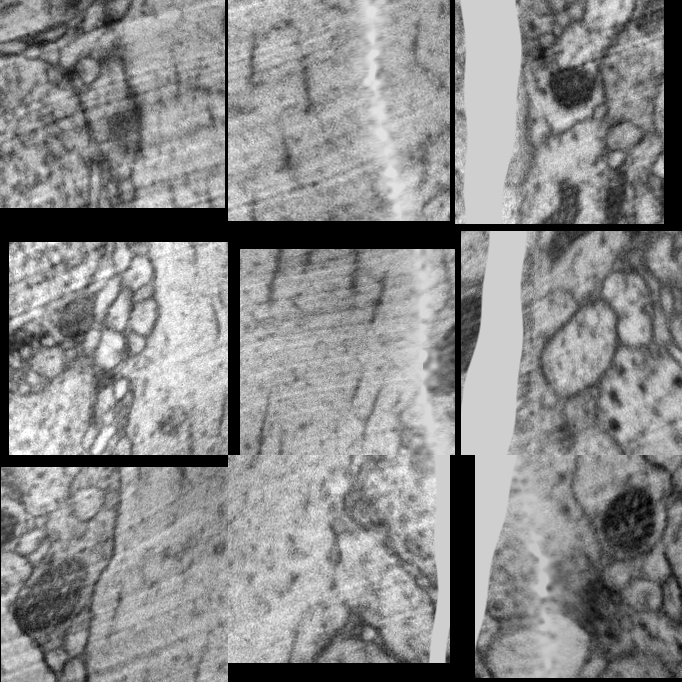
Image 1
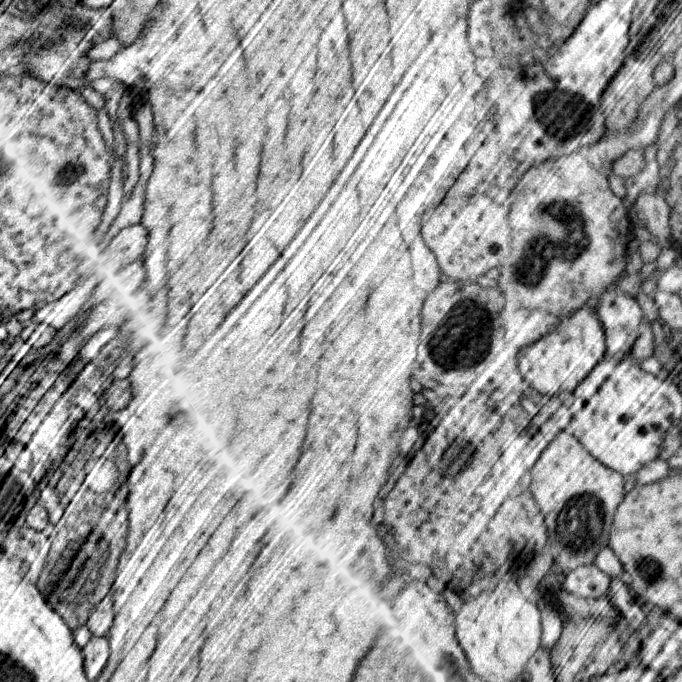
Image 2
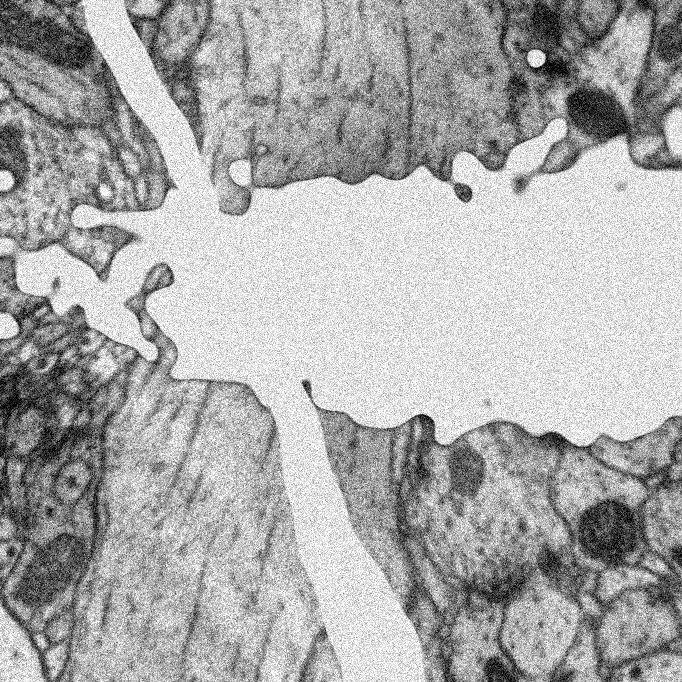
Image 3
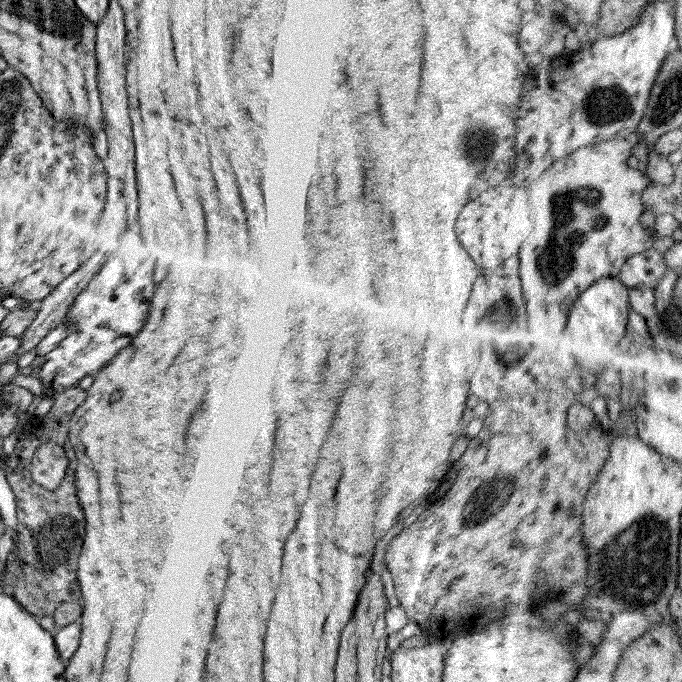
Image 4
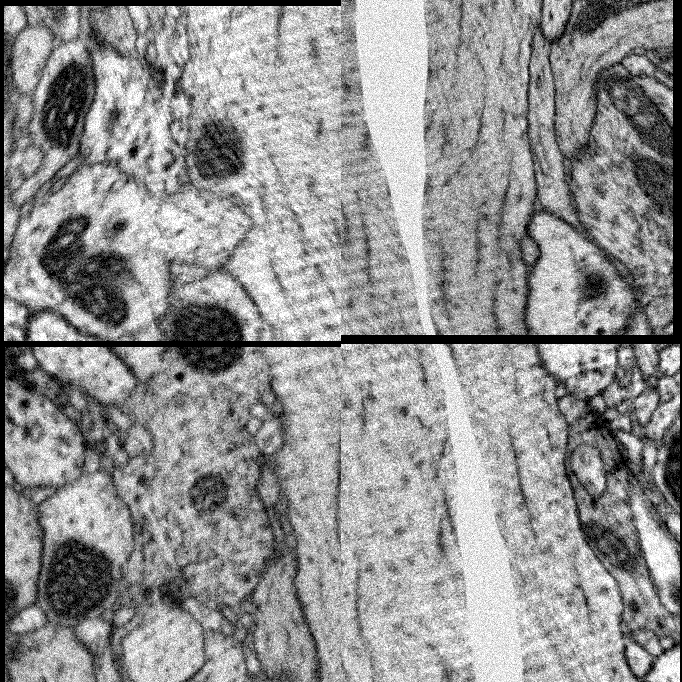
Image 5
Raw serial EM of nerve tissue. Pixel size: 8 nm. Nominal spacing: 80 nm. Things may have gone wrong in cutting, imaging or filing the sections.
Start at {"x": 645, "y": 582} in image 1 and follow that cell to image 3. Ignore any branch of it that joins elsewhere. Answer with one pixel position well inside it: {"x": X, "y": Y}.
{"x": 615, "y": 581}

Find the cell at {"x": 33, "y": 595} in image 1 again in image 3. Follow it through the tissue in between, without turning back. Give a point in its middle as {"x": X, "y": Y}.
{"x": 60, "y": 539}

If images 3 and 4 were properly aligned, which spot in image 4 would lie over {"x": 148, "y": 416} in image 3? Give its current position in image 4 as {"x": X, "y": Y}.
{"x": 110, "y": 415}

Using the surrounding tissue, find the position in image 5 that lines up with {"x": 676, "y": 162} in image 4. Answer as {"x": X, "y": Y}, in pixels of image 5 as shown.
{"x": 12, "y": 187}

